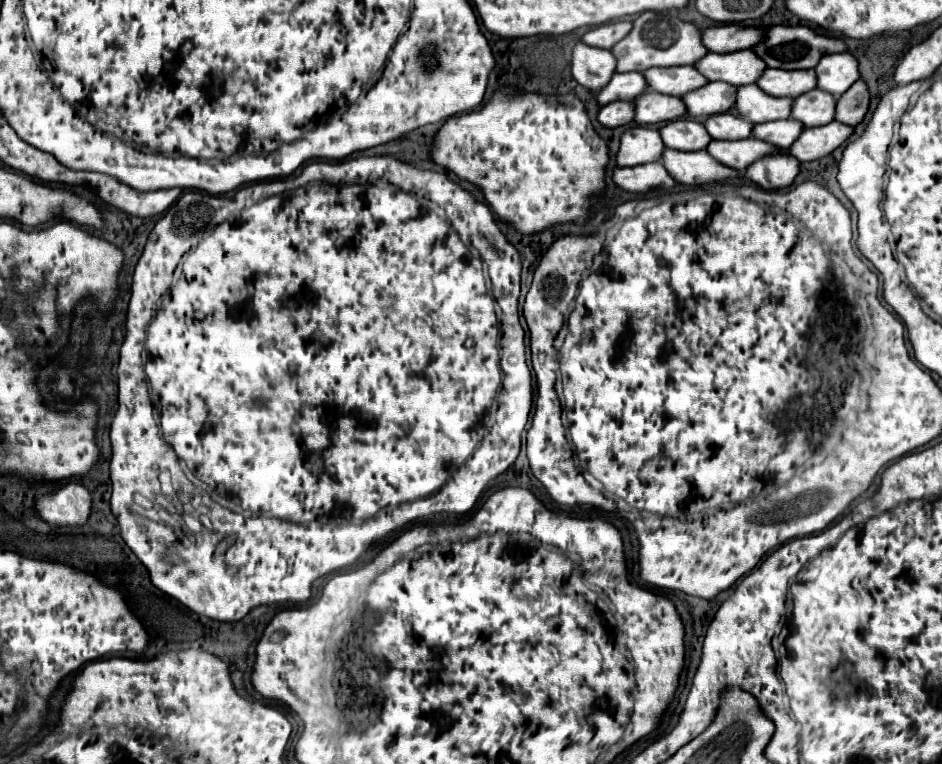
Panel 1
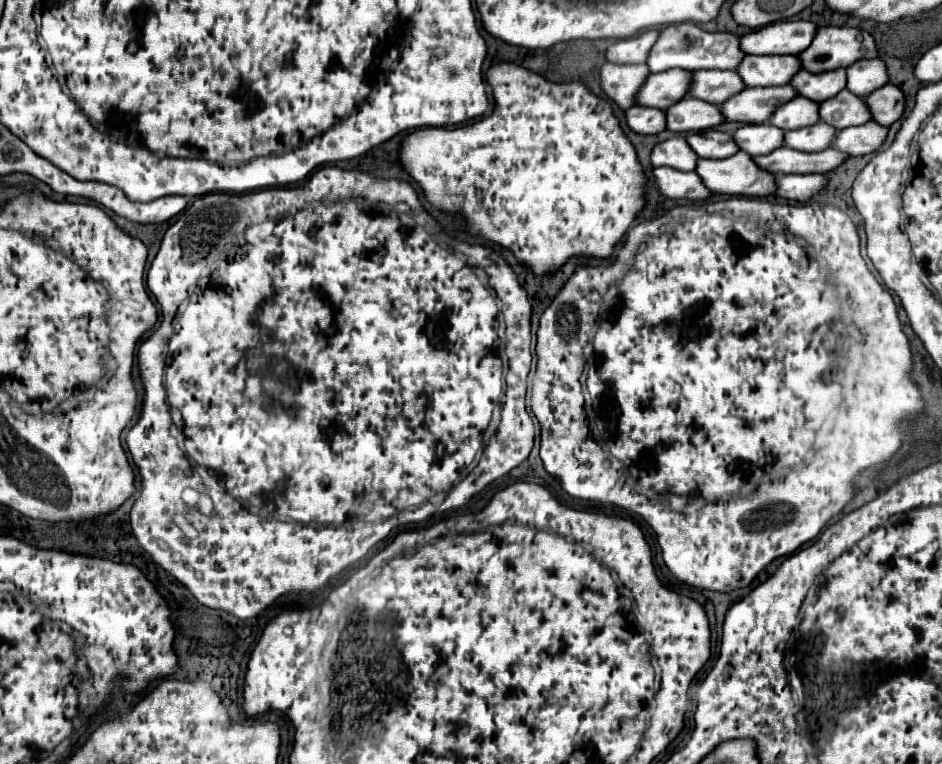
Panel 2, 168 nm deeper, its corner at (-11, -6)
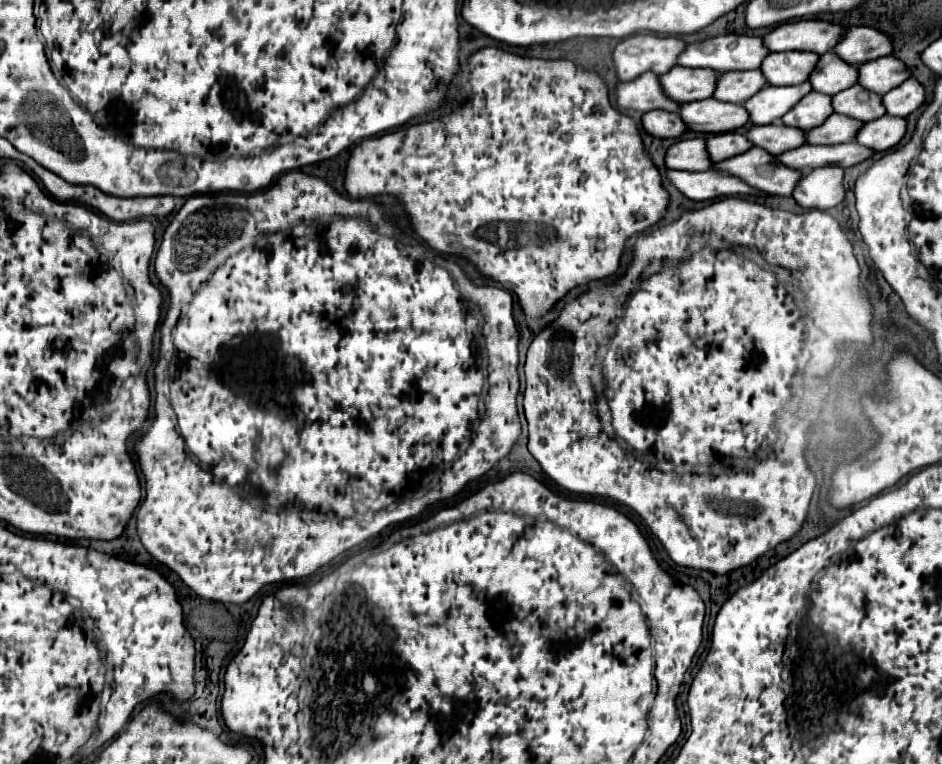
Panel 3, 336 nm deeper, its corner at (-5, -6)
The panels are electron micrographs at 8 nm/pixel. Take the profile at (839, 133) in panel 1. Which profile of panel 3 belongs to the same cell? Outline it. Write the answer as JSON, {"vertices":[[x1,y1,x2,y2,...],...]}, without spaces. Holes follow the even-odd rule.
{"vertices":[[881,116,861,126,855,134,855,142,871,150,889,150,903,138,903,134,905,134,905,118]]}

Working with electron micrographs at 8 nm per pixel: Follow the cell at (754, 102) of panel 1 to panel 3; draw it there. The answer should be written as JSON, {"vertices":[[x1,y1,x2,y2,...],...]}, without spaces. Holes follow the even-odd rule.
{"vertices":[[809,92,781,118,781,122,799,130,811,130,813,126,819,126,825,118,829,118,829,114,833,114,833,108,829,106,829,96]]}

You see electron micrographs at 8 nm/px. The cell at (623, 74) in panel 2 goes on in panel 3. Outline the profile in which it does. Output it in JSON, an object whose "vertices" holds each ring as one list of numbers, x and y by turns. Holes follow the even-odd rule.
{"vertices":[[643,72,631,82,617,82,615,100,617,106,637,112,649,112,657,108,677,112,679,106,675,102,665,102,665,94,661,94,661,86,657,86,657,74,653,72]]}

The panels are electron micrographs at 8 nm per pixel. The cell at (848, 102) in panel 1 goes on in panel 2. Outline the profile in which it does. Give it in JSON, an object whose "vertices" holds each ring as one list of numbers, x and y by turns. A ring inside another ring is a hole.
{"vertices":[[893,84,875,90,865,100,871,108,873,120,881,126,891,126,905,112,905,94,901,92,901,88,895,88]]}

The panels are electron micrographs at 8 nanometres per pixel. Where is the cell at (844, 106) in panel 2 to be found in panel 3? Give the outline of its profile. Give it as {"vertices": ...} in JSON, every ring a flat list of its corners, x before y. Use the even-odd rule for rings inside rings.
{"vertices":[[855,84,833,96,833,112,845,114,845,116,861,120,861,122,869,122,873,118,883,116,885,108,881,106,879,94,869,94,869,92,861,90,861,86]]}

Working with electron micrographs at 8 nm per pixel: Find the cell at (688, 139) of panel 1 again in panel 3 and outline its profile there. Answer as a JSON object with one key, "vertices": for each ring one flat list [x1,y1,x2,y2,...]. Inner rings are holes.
{"vertices":[[737,132,713,134,713,136,707,136,707,140,705,140,705,148,707,148,707,154,713,164,727,160,739,152,745,152,751,146,753,144,743,134,737,134]]}

